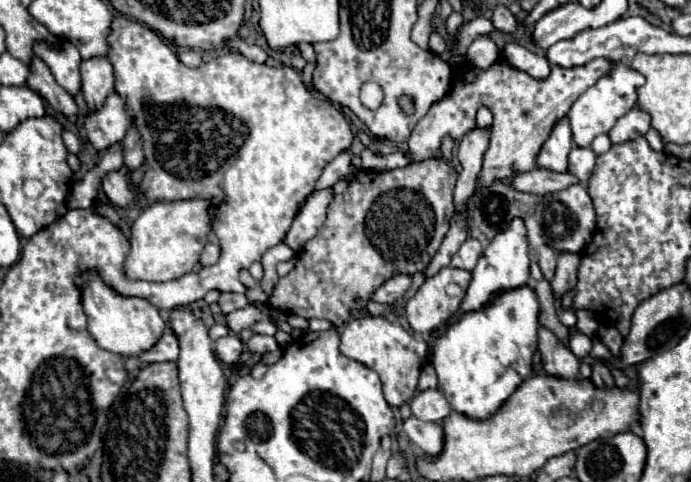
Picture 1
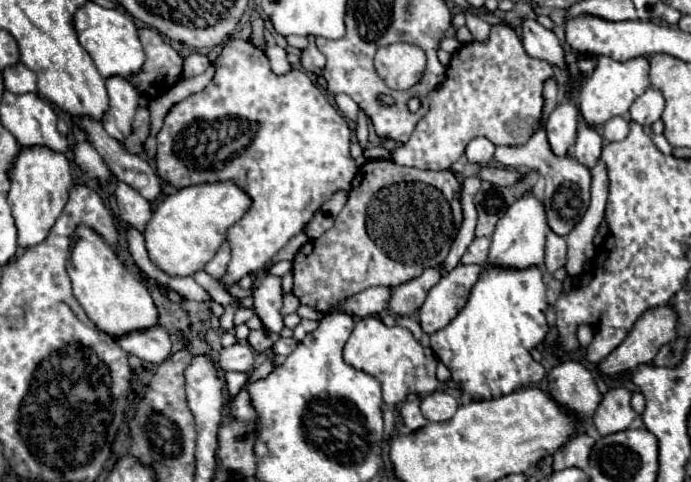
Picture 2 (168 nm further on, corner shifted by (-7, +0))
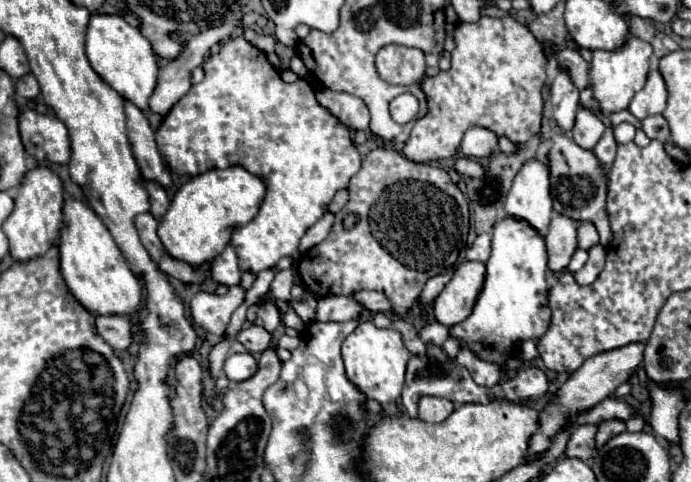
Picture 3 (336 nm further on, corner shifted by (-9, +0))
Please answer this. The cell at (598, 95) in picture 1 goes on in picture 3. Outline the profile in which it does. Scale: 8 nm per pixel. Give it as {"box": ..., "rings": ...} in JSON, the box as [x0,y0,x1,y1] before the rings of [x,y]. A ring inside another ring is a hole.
{"box":[591,37,653,113],"rings":[[[631,37],[621,49],[617,51],[593,51],[591,61],[591,87],[593,87],[593,99],[599,103],[601,113],[617,113],[629,107],[631,97],[643,89],[649,73],[649,59],[653,55],[653,47],[639,39]]]}

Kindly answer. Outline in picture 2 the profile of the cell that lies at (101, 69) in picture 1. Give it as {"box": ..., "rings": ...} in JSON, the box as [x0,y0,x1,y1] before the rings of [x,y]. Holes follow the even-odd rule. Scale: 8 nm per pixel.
{"box":[103,77,139,141],"rings":[[[109,77],[107,91],[111,109],[103,117],[103,127],[113,139],[125,141],[133,133],[133,119],[139,107],[139,91],[121,77]]]}

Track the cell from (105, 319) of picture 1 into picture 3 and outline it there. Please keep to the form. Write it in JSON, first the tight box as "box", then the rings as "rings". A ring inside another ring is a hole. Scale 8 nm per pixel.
{"box":[59,199,143,315],"rings":[[[67,199],[63,207],[63,229],[59,239],[61,251],[61,273],[75,295],[75,299],[93,315],[95,313],[115,313],[115,315],[135,315],[141,307],[143,287],[137,275],[129,269],[123,253],[113,241],[109,229],[103,221],[89,209],[87,203],[79,199]]]}

